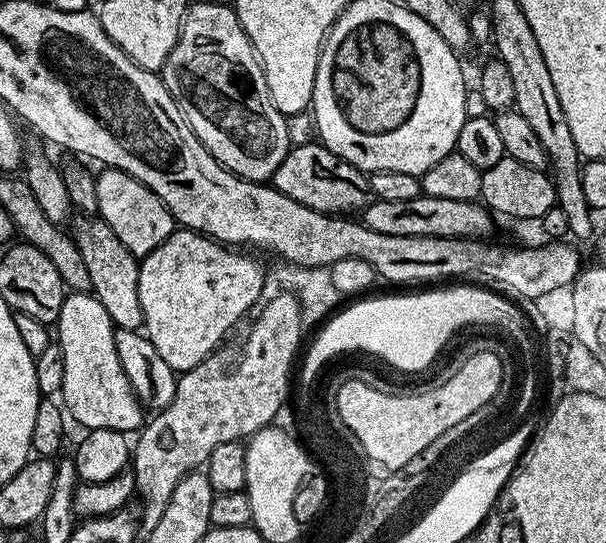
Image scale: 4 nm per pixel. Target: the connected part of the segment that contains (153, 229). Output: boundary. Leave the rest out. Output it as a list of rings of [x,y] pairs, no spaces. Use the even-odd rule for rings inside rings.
[[[104,168],[95,175],[99,217],[130,253],[143,256],[166,241],[178,223],[153,190],[121,170]]]

